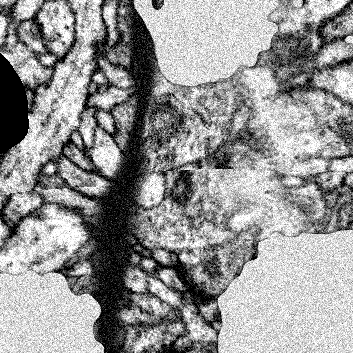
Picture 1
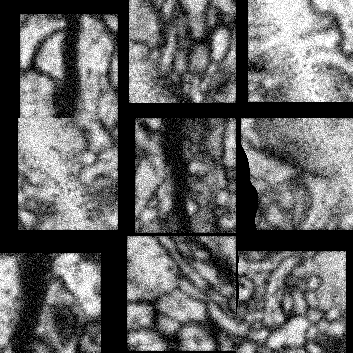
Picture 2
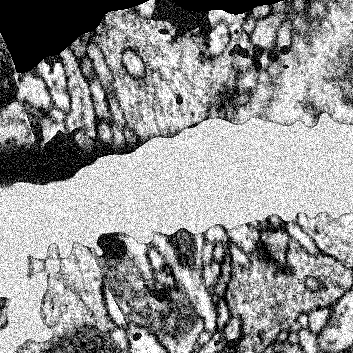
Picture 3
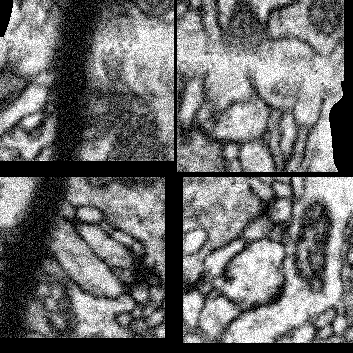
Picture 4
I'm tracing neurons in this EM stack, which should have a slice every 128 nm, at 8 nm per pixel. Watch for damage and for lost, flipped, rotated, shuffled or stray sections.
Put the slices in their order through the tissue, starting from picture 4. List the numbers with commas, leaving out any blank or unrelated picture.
4, 1, 2, 3

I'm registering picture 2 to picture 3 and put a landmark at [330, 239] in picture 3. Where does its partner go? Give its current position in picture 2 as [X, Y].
[315, 213]

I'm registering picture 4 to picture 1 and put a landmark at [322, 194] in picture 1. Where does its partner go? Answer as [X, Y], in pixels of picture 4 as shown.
[285, 192]

